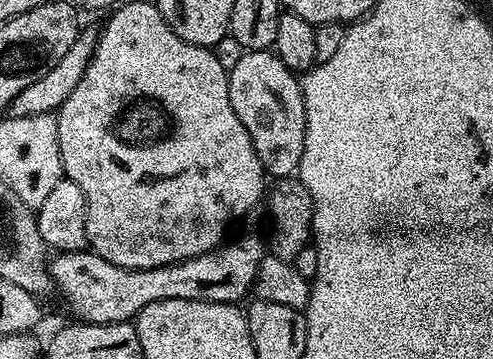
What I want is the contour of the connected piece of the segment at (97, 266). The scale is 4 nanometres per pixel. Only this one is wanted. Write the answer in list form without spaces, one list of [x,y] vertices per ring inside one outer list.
[[[242,235],[233,239],[208,253],[167,267],[117,267],[89,249],[55,254],[48,266],[53,286],[56,291],[58,287],[75,320],[84,323],[125,323],[138,316],[144,305],[152,305],[152,301],[187,299],[241,304],[241,299],[246,294],[249,296],[258,282],[258,270],[268,254],[268,243],[258,235]]]

